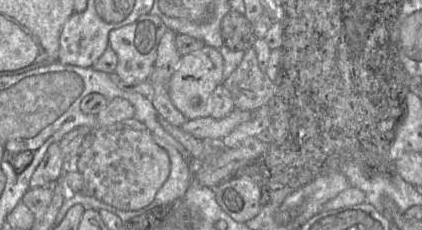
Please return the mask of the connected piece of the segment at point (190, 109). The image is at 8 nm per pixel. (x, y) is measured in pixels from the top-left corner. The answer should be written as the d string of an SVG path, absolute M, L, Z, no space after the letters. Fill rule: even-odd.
M204 46L198 51L181 57L169 83L169 95L173 105L187 120L211 116L212 93L223 78L224 60L219 49Z

